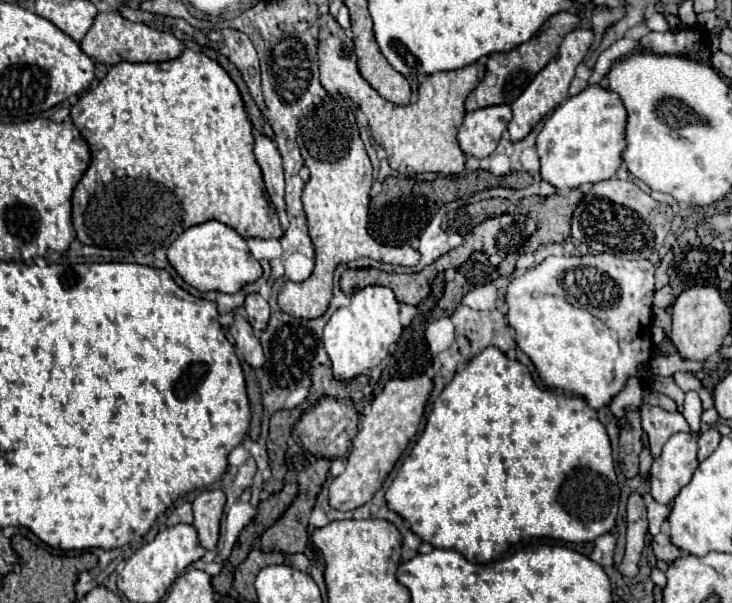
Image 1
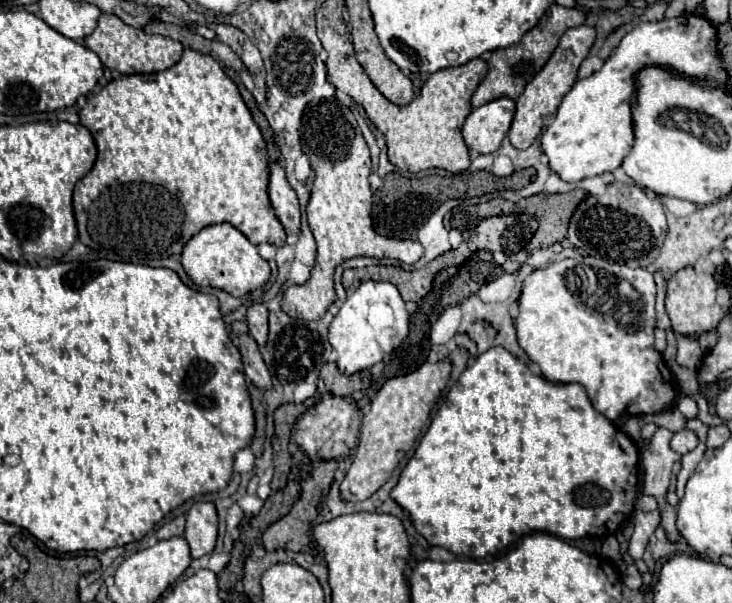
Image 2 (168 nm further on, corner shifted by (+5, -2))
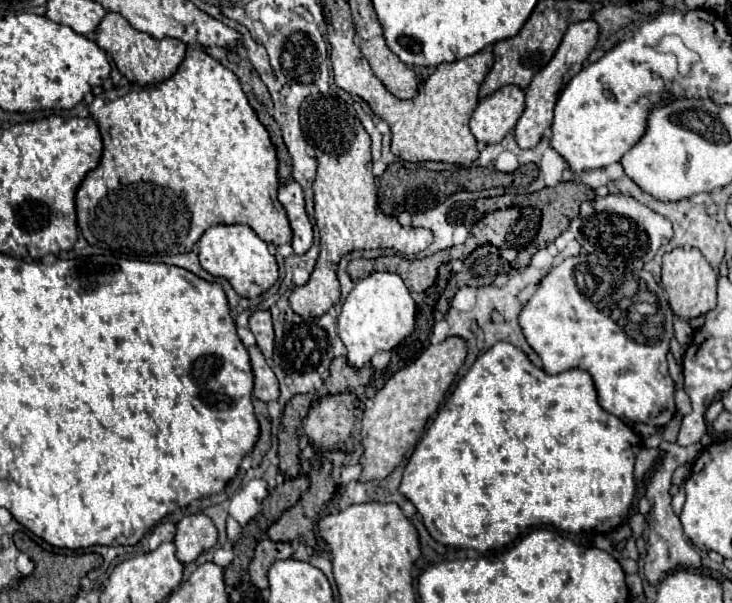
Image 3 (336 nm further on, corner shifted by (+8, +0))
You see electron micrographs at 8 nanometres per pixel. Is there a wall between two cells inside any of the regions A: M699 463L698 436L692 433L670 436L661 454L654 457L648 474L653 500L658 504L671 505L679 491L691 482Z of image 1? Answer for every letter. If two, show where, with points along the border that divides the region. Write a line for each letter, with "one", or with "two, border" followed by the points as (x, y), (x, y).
A: one

